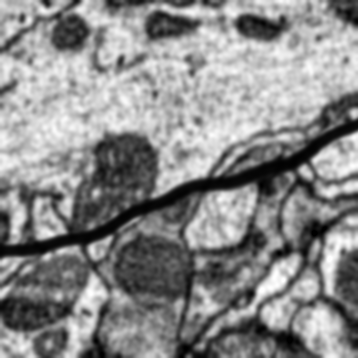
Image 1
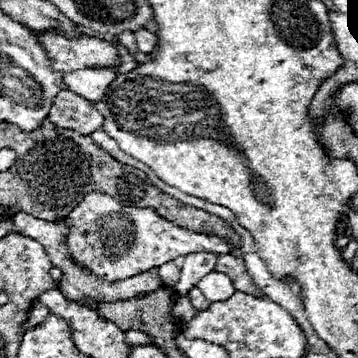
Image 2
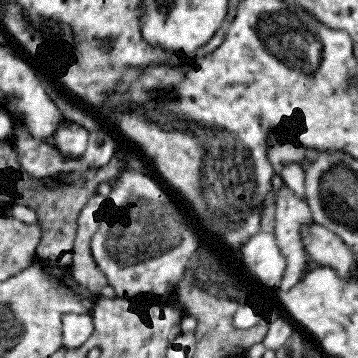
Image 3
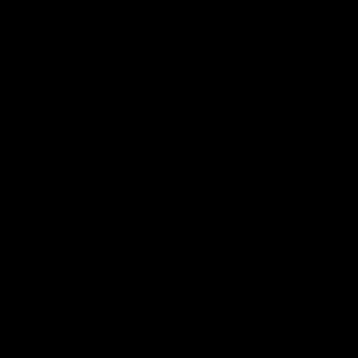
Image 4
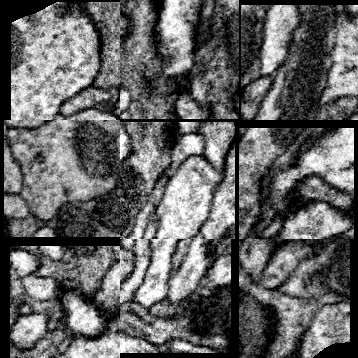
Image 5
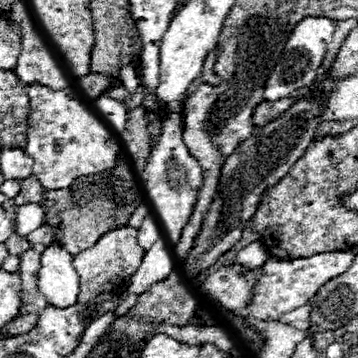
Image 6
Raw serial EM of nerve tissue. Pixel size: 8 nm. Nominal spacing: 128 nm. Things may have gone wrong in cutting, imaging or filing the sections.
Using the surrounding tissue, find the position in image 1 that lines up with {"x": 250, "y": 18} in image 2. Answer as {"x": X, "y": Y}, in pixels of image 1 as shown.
{"x": 47, "y": 80}

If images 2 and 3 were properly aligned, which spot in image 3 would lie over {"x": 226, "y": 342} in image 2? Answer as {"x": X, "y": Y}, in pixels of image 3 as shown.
{"x": 17, "y": 140}

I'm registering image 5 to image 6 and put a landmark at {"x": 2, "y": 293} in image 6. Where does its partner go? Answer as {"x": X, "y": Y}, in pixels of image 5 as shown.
{"x": 25, "y": 338}

